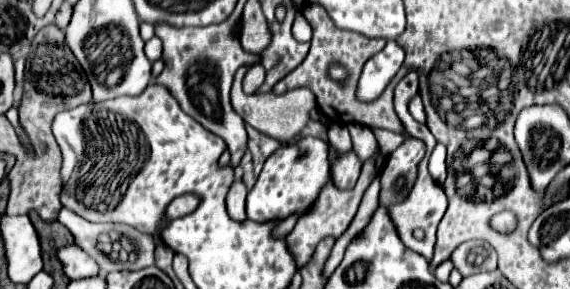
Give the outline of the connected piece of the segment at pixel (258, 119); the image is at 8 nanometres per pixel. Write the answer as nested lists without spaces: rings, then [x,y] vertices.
[[[247,65],[239,67],[237,73],[235,73],[235,81],[233,81],[233,89],[231,89],[231,103],[233,103],[233,109],[241,115],[241,119],[245,123],[249,123],[251,127],[259,129],[261,133],[281,141],[281,143],[287,143],[288,139],[291,141],[299,135],[299,131],[307,125],[309,121],[309,113],[311,109],[317,107],[317,102],[313,91],[308,87],[301,87],[291,89],[282,95],[276,95],[273,92],[268,93],[253,93],[253,95],[245,95],[243,89],[241,89],[241,83],[243,83],[243,77],[247,73]]]

